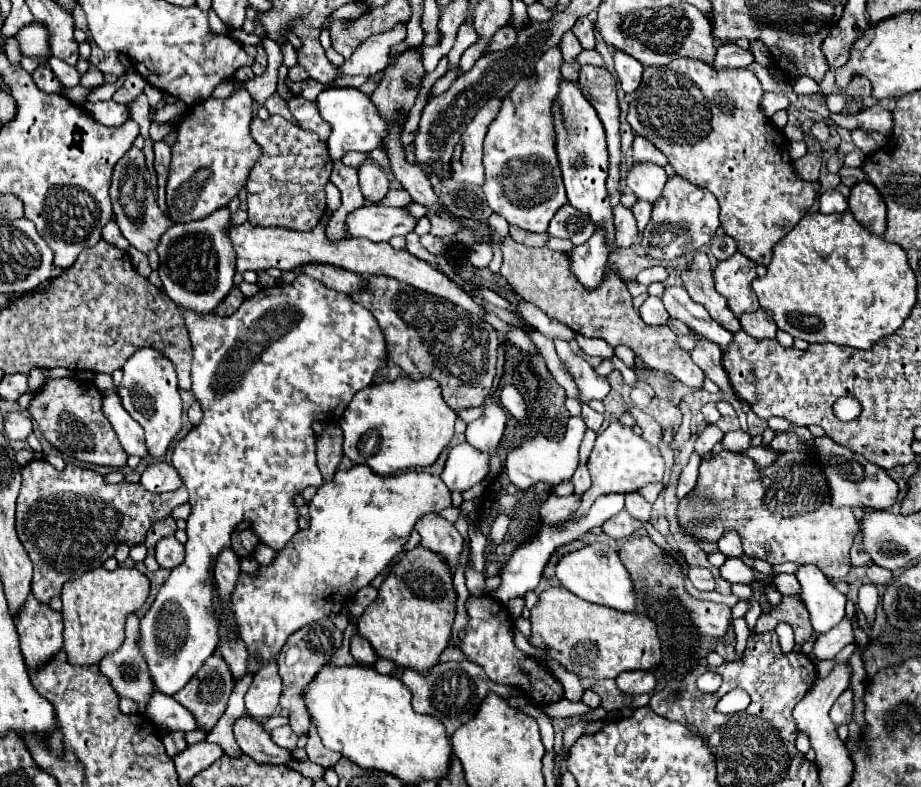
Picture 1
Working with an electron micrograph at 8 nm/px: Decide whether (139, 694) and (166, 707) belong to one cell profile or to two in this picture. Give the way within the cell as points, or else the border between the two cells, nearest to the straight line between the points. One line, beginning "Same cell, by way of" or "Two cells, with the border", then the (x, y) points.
Two cells, with the border (143, 714), (145, 704), (148, 702), (149, 696), (151, 694), (154, 694), (156, 691)

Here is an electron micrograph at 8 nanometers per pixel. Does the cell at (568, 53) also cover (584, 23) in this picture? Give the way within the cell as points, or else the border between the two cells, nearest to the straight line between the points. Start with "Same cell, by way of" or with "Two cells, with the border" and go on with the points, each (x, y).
Two cells, with the border (571, 30), (571, 32), (575, 34), (577, 40), (579, 40), (581, 46), (584, 49)

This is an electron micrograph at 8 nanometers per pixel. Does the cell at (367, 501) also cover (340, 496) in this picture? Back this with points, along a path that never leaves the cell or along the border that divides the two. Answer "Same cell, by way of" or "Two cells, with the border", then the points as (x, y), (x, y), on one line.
Same cell, by way of (354, 496)

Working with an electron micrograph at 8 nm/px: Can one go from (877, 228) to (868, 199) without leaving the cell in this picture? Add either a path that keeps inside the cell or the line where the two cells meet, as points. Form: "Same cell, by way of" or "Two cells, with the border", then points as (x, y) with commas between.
Same cell, by way of (877, 211)

